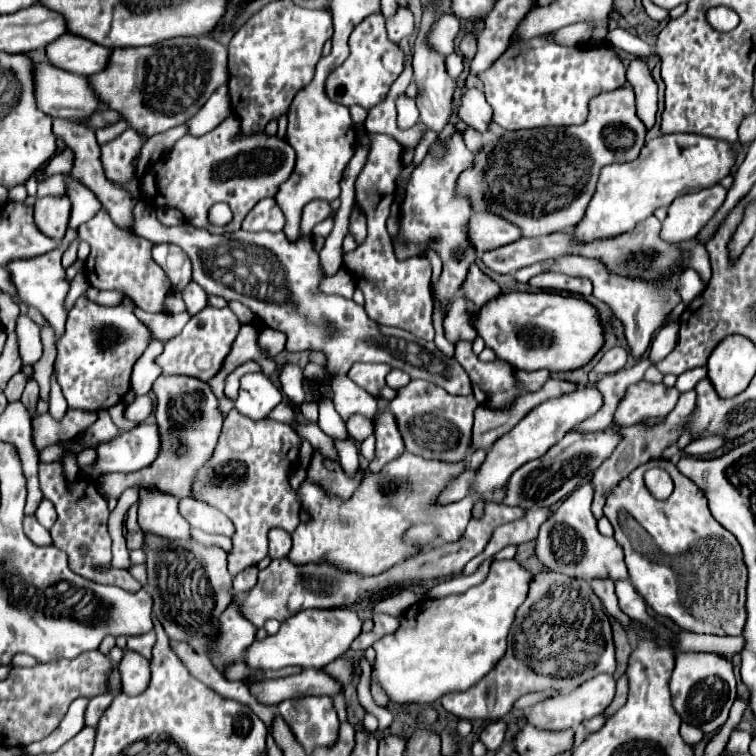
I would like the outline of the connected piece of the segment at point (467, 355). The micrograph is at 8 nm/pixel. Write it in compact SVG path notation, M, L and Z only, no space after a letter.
M459 342L455 348L455 358L469 374L475 398L481 406L505 408L519 394L523 394L515 386L513 368L503 360L495 360L493 364L481 362L471 350L471 342Z

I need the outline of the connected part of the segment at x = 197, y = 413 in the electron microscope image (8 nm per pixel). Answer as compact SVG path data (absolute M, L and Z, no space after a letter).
M159 376L153 384L153 392L157 396L155 418L161 434L161 452L149 468L133 474L101 476L99 488L107 498L119 498L125 488L135 484L155 484L161 492L173 494L177 498L191 498L191 482L197 470L209 460L217 444L223 426L223 414L217 410L217 398L211 394L209 386L203 380L189 376Z

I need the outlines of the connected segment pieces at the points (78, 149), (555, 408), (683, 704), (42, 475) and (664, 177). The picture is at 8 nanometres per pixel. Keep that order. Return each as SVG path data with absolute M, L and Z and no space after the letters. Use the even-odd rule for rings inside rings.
M53 120L53 132L57 138L61 138L65 142L65 146L73 152L75 160L73 160L73 170L71 176L75 180L79 180L83 186L87 186L103 204L103 208L109 212L111 220L119 226L125 228L127 232L133 232L133 208L135 208L135 200L133 196L129 196L129 192L125 192L123 188L117 188L117 184L113 184L113 180L109 180L105 176L105 170L101 168L101 150L95 138L95 130L83 122L73 122L73 120Z
M585 386L585 388L579 388L571 394L563 394L559 398L551 398L543 404L539 404L537 408L533 408L519 424L515 424L505 436L497 438L491 446L491 450L487 452L483 464L473 470L473 468L465 468L465 472L461 472L461 476L449 480L445 492L439 492L439 496L435 498L435 504L439 506L445 506L445 504L453 504L453 502L459 502L463 500L465 496L469 496L471 492L477 492L477 494L483 494L483 496L489 496L493 490L501 488L503 484L507 484L509 476L519 468L523 466L525 462L529 460L535 460L535 458L541 458L557 440L561 440L573 426L577 426L579 422L583 422L585 418L593 416L599 408L601 408L601 394L597 392L597 388L593 386Z
M697 652L675 654L675 670L669 678L669 690L673 710L677 710L683 722L693 724L703 734L717 734L725 726L729 718L729 708L737 696L731 660L725 660L717 654L697 654Z
M39 462L39 488L43 492L43 498L51 500L57 510L57 522L51 528L53 546L61 548L69 556L69 568L73 572L87 580L93 580L93 582L125 588L127 592L141 590L141 584L127 570L115 570L115 568L107 570L107 572L95 570L95 566L107 564L111 560L111 536L107 532L109 510L107 510L105 496L101 496L101 492L97 490L97 482L85 480L83 476L79 476L73 484L67 484L61 462L51 462L51 464ZM81 546L89 548L89 552L85 556L79 554Z
M663 134L649 140L639 158L627 164L609 164L601 168L597 192L585 210L585 216L573 228L573 240L587 242L613 238L631 232L637 222L649 218L655 208L669 206L677 196L715 186L733 166L733 144L699 134Z

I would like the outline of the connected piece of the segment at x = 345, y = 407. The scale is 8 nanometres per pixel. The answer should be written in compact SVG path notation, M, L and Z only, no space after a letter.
M339 374L331 380L335 410L347 422L353 414L361 414L365 418L373 418L377 412L377 400L349 380L347 374Z

